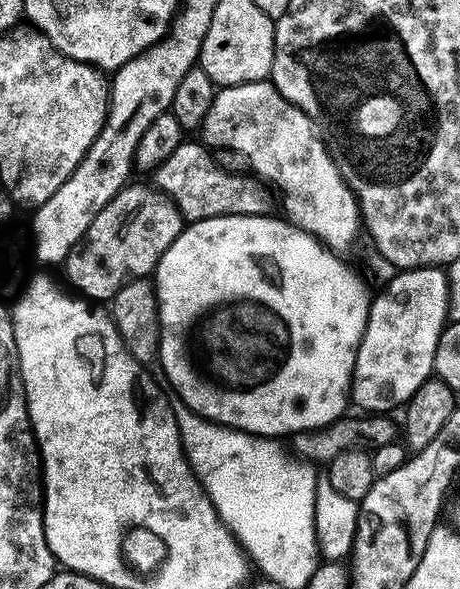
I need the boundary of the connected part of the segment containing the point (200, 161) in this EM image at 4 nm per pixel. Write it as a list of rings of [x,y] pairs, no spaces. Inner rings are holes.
[[[184,142],[171,155],[175,160],[175,197],[171,203],[178,208],[184,221],[208,220],[218,216],[266,216],[272,211],[263,193],[264,185],[254,175],[229,174],[221,170],[214,155],[203,148]]]

